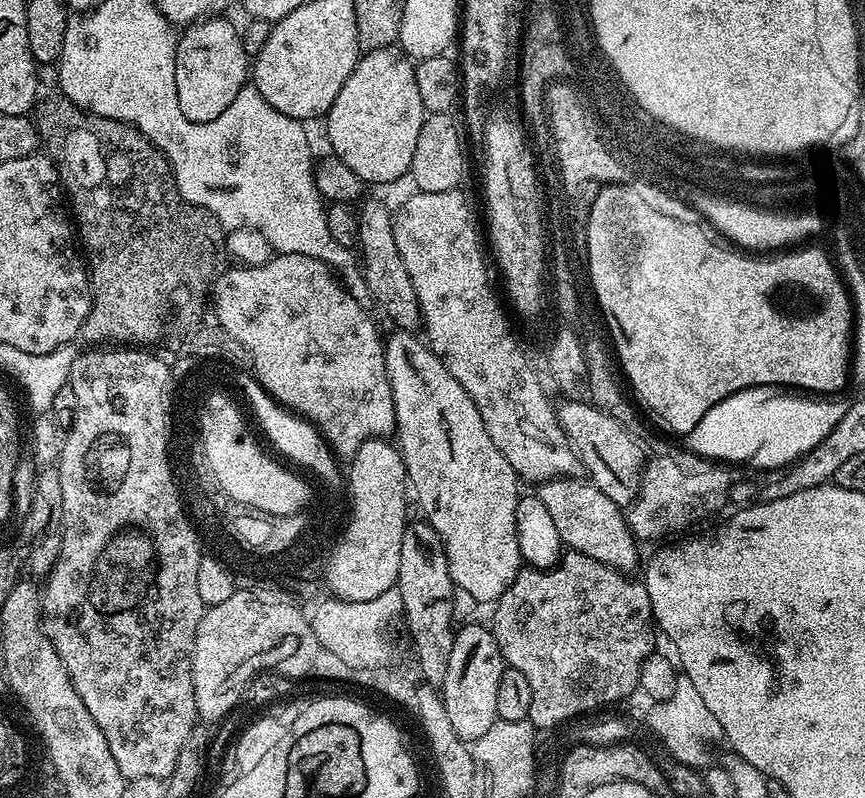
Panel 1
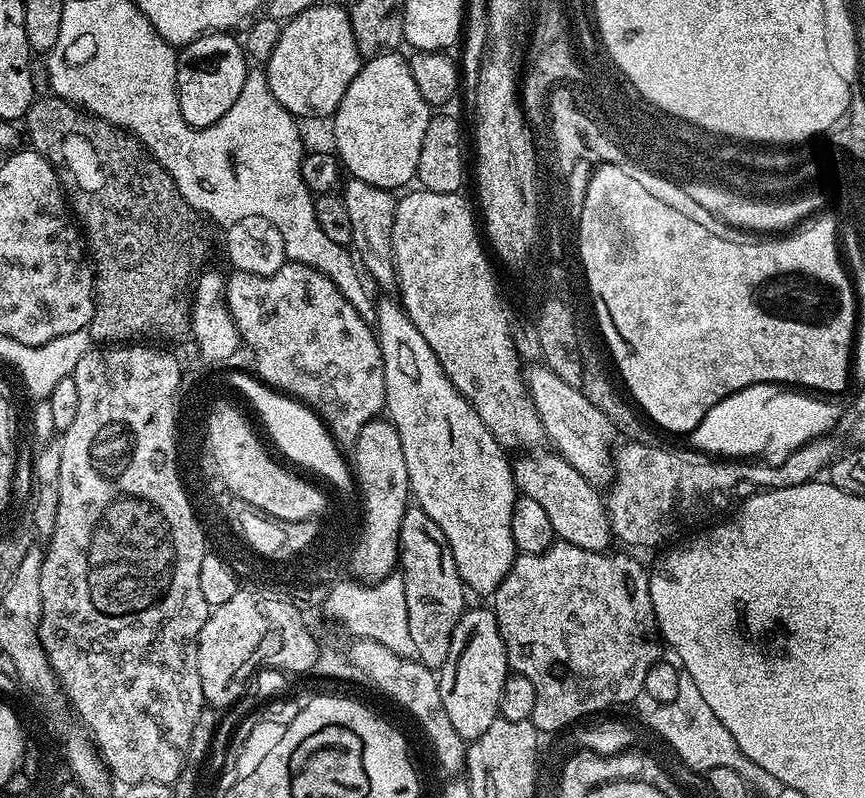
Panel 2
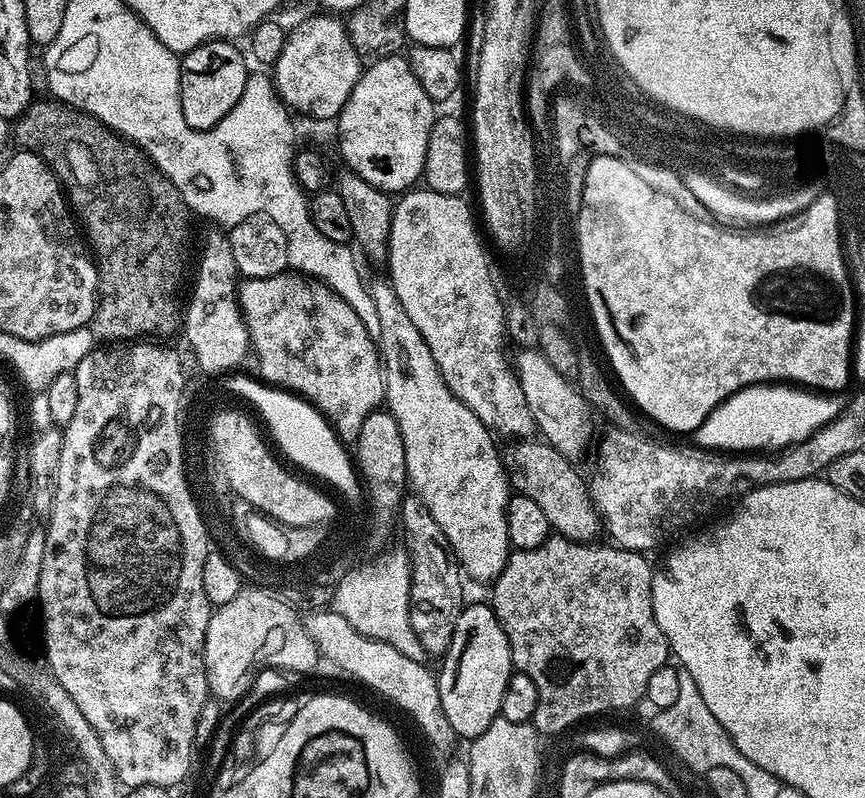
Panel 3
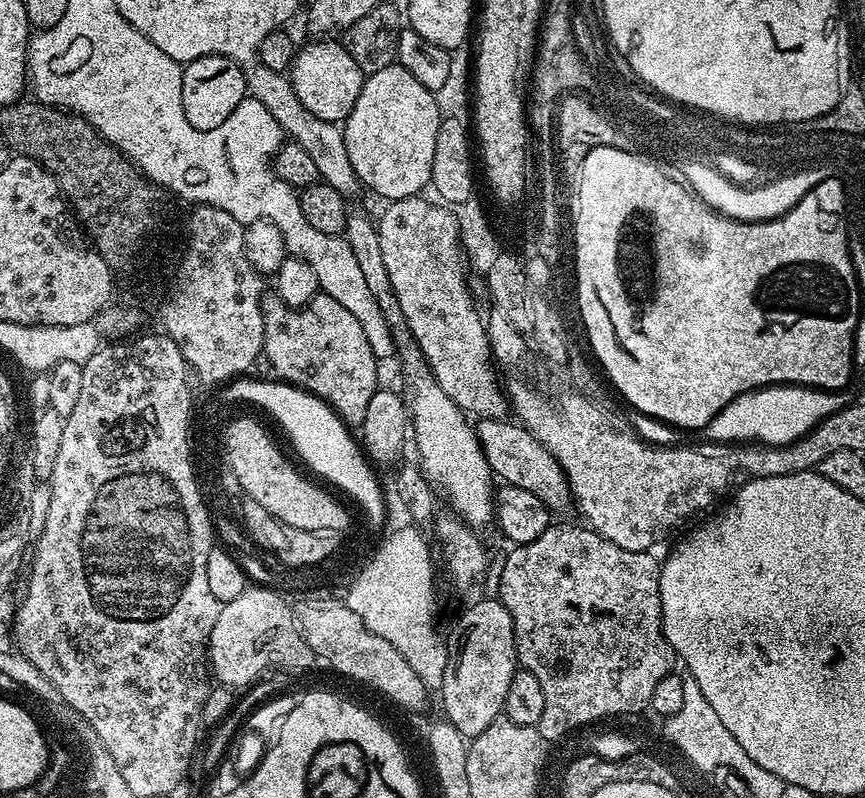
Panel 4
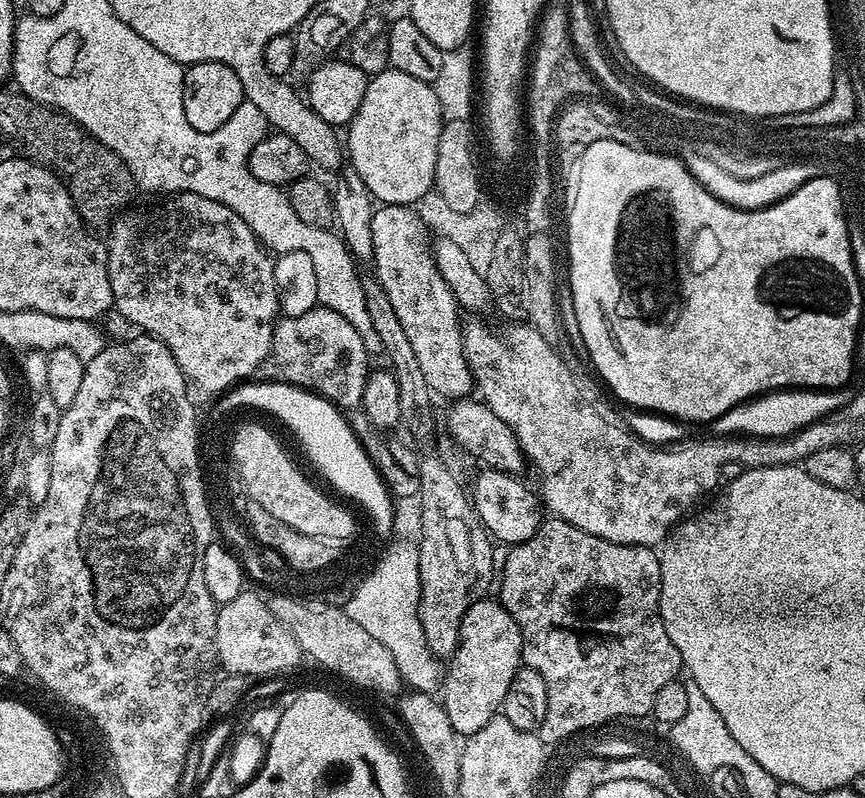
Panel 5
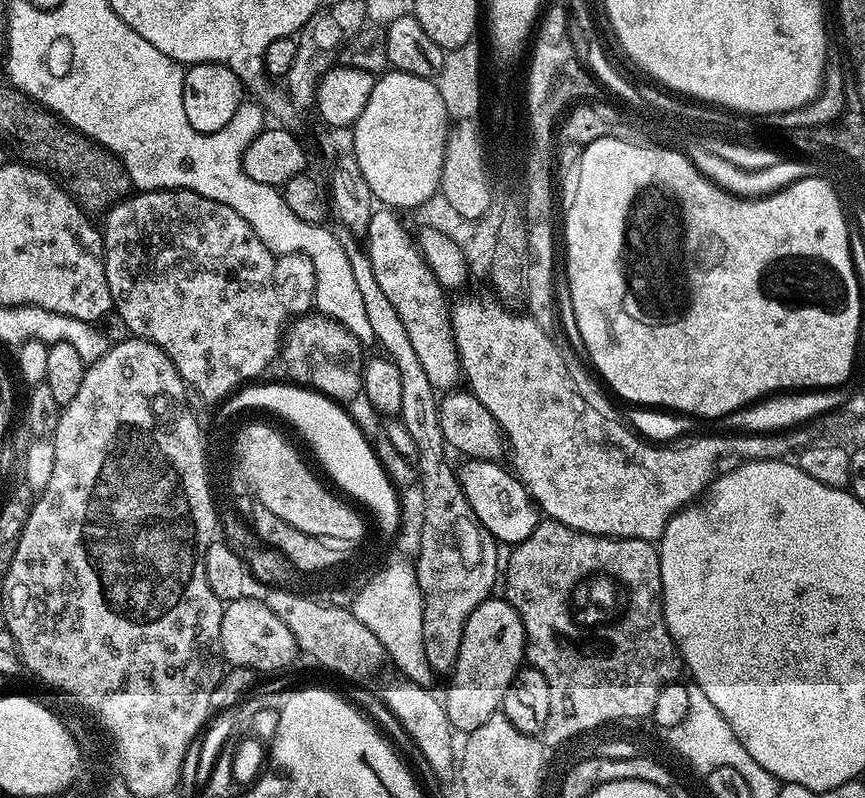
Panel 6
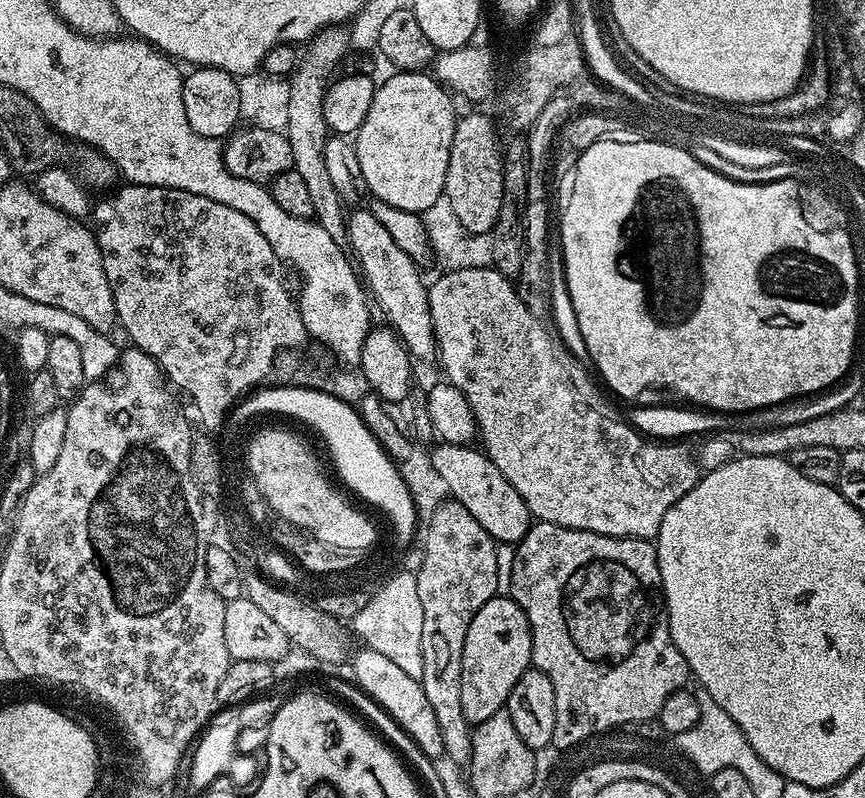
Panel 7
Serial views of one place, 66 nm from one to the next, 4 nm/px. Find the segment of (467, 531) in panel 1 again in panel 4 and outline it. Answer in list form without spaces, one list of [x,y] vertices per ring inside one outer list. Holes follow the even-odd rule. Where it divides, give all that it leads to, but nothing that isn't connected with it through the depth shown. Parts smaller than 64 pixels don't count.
[[[349,211],[343,237],[350,250],[354,250],[354,258],[358,258],[358,267],[366,277],[366,286],[370,286],[370,294],[386,318],[388,328],[392,331],[396,356],[404,367],[402,395],[408,405],[410,432],[414,440],[416,436],[416,452],[420,455],[419,471],[432,488],[438,490],[440,496],[442,494],[448,499],[447,507],[455,515],[465,524],[477,530],[483,529],[483,524],[491,525],[494,520],[494,477],[480,445],[477,429],[472,424],[468,425],[469,417],[446,395],[446,390],[438,386],[422,350],[416,344],[414,334],[408,329],[402,306],[398,306],[398,298],[390,286],[390,274],[386,274],[386,262],[382,262],[382,242],[377,221],[373,217],[371,220],[364,212]]]

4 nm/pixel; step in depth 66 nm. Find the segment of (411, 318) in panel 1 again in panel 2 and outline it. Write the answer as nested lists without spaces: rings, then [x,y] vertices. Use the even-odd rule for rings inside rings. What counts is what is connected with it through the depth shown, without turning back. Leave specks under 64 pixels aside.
[[[355,178],[349,179],[343,185],[342,195],[346,202],[346,211],[350,213],[351,247],[363,271],[367,273],[370,280],[370,275],[372,275],[372,280],[378,287],[384,288],[380,290],[395,289],[397,287],[396,264],[392,261],[392,235],[394,234],[397,197],[389,189],[379,188],[370,182],[362,182]]]

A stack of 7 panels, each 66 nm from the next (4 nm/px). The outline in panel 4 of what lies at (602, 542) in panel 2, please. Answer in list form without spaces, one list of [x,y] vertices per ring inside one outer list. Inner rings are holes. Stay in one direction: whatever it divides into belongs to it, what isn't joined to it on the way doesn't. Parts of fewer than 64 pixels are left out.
[[[484,419],[477,423],[477,436],[488,465],[492,467],[493,477],[499,478],[504,484],[518,486],[518,490],[530,490],[553,513],[560,512],[567,504],[573,503],[572,491],[568,485],[562,466],[542,446],[540,442],[523,425],[511,420]]]

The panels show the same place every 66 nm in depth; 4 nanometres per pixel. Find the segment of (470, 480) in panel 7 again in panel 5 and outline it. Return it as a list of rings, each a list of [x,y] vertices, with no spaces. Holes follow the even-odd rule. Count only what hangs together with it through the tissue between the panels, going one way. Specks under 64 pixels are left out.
[[[487,466],[479,469],[476,481],[470,484],[470,499],[476,516],[488,529],[488,535],[501,545],[511,546],[526,542],[526,538],[534,538],[538,526],[546,519],[542,500],[535,491],[532,492],[520,481],[519,475],[510,472],[499,472],[497,468]]]

